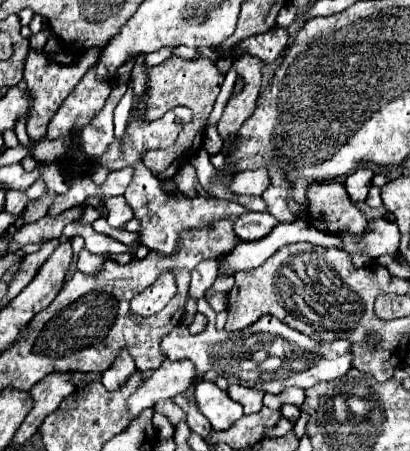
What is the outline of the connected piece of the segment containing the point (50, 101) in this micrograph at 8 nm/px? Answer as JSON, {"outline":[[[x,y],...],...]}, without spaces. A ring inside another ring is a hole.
{"outline":[[[95,48],[95,52],[85,52],[73,64],[61,66],[61,64],[51,62],[45,52],[29,50],[29,56],[27,56],[27,62],[25,62],[25,78],[23,80],[25,80],[25,90],[31,96],[31,106],[29,106],[29,116],[27,116],[27,134],[29,134],[31,140],[37,142],[37,140],[45,138],[47,124],[49,124],[51,116],[59,110],[59,106],[69,96],[69,92],[75,88],[75,84],[79,84],[83,74],[95,64],[95,56],[99,56],[99,48]]]}

